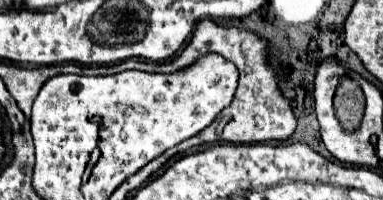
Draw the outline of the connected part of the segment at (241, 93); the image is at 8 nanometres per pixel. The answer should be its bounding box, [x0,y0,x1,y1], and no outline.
[133,18,297,144]

